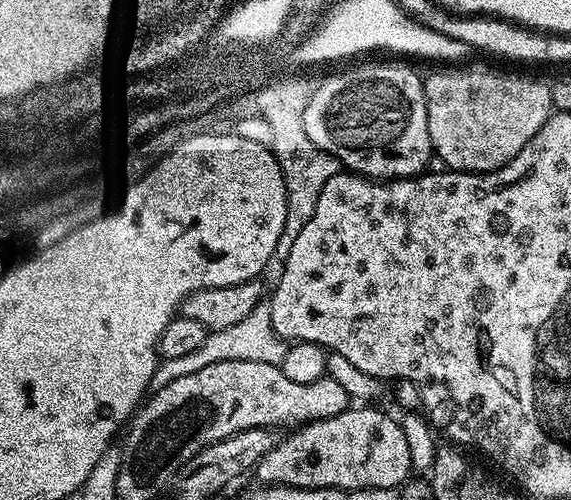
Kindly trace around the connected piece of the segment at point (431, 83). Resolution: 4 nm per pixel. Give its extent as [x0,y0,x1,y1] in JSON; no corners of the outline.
[425,64,552,170]

